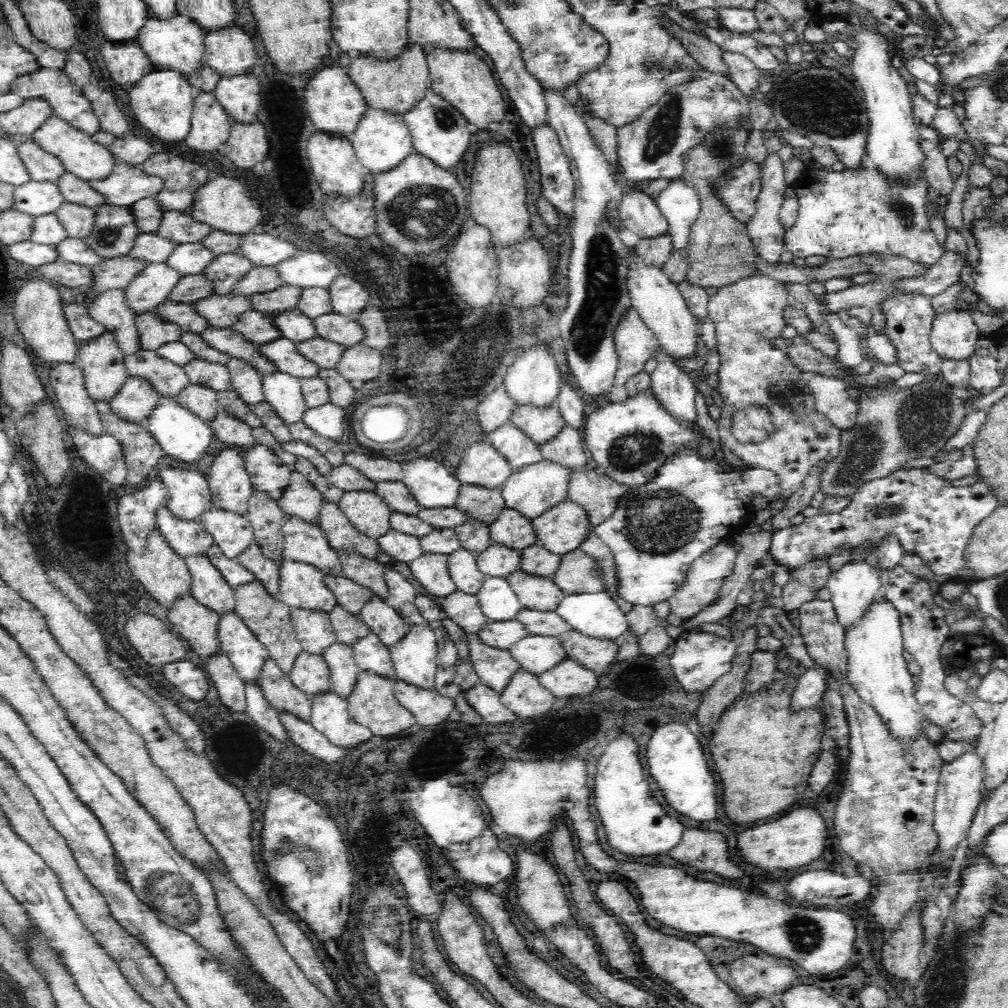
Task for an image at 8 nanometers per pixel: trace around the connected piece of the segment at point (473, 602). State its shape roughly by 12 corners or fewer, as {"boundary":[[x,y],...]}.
{"boundary":[[458,590],[441,607],[468,634],[489,622],[475,594]]}

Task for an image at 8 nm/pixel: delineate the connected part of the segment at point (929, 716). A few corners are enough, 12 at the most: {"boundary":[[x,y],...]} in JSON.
{"boundary":[[877,568],[921,670],[915,698],[943,738],[970,744],[984,723],[944,687],[950,634],[928,582]]}

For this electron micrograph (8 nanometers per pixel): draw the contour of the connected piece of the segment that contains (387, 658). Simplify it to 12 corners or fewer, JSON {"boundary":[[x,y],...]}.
{"boundary":[[370,632],[355,643],[359,669],[397,680],[389,647]]}

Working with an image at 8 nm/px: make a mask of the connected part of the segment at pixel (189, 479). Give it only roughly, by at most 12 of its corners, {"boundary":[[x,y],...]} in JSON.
{"boundary":[[194,468],[158,470],[167,508],[199,521],[212,508],[209,478]]}

